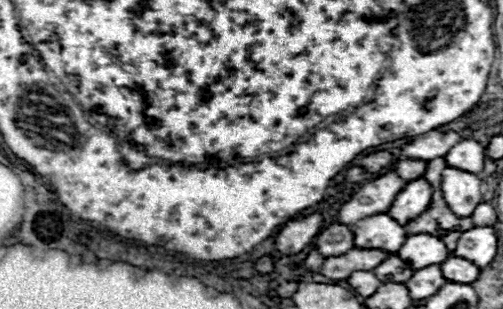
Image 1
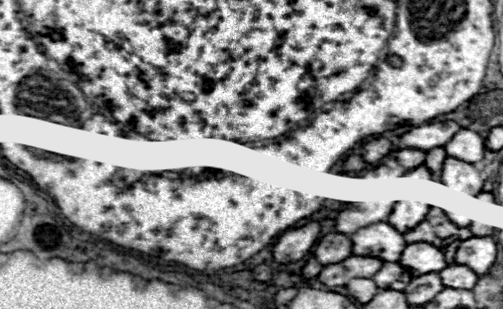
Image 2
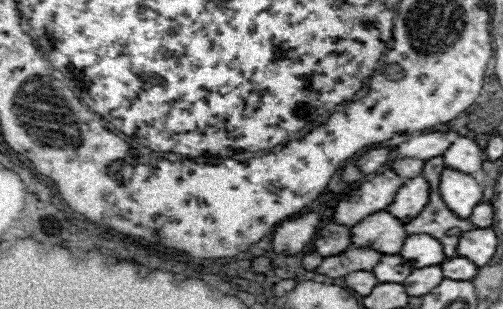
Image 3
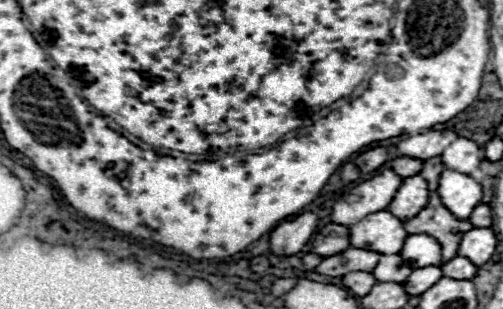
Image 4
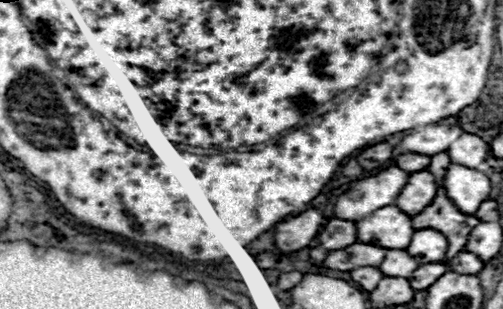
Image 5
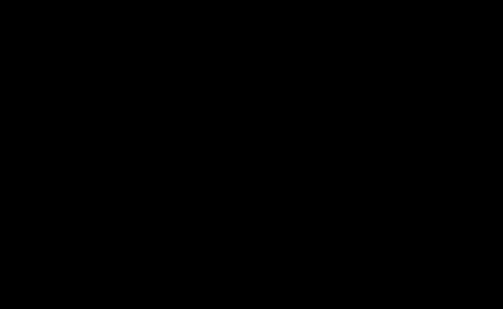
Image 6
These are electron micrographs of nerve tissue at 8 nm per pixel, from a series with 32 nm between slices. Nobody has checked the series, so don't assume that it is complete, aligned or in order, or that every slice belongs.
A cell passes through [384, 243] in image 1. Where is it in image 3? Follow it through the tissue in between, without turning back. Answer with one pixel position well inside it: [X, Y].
[382, 231]

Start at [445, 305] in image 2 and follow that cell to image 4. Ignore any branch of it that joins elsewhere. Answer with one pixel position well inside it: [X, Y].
[452, 302]

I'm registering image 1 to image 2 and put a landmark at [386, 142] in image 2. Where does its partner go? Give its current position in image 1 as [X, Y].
[385, 153]

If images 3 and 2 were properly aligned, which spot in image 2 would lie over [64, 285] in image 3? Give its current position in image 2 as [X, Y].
[63, 294]

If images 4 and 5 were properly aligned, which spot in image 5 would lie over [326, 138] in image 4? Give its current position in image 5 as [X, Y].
[330, 136]

